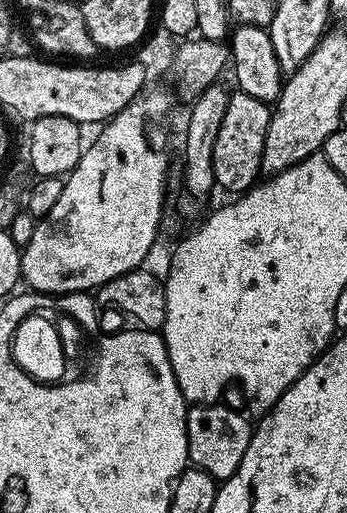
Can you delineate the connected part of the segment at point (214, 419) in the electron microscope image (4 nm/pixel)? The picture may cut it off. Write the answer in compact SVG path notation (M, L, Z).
M210 403L188 406L185 418L187 419L187 451L189 465L195 469L207 471L219 483L231 479L243 463L243 454L247 452L247 443L251 443L254 426L237 409L232 409L226 403Z

